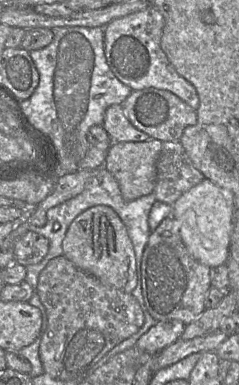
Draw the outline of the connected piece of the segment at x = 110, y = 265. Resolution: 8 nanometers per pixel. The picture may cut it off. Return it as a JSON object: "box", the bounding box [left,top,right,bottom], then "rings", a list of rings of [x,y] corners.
{"box":[62,205,136,293],"rings":[[[96,205],[80,213],[70,224],[62,247],[63,255],[102,282],[127,293],[136,287],[133,245],[125,225],[111,207]]]}

